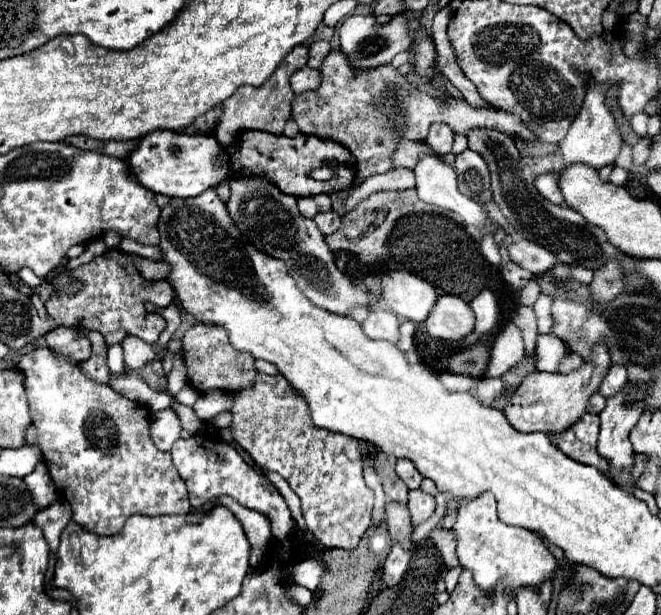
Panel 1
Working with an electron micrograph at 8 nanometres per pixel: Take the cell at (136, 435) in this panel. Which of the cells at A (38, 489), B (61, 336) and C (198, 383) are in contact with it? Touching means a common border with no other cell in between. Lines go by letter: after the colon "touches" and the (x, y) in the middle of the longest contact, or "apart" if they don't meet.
A: touches (50, 475)
B: touches (62, 356)
C: apart

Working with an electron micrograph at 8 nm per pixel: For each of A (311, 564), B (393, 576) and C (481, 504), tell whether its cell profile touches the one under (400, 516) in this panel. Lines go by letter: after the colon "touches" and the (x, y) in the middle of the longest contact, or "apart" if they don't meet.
A: apart
B: touches (402, 546)
C: apart

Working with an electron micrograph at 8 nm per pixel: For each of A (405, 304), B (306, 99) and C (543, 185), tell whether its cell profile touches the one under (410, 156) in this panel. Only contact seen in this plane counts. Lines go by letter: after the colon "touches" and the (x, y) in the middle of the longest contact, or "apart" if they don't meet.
A: apart
B: touches (398, 146)
C: apart

